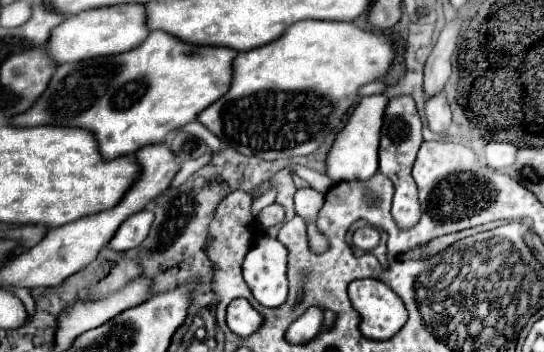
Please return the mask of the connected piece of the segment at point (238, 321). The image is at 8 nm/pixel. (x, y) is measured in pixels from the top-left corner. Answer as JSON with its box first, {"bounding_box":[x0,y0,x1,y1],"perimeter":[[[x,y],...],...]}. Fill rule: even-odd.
{"bounding_box":[228,298,262,336],"perimeter":[[[240,298],[240,300],[234,300],[230,306],[228,306],[228,326],[232,332],[236,334],[242,334],[242,336],[248,336],[252,334],[254,330],[260,328],[260,320],[262,316],[248,304],[248,300]]]}

